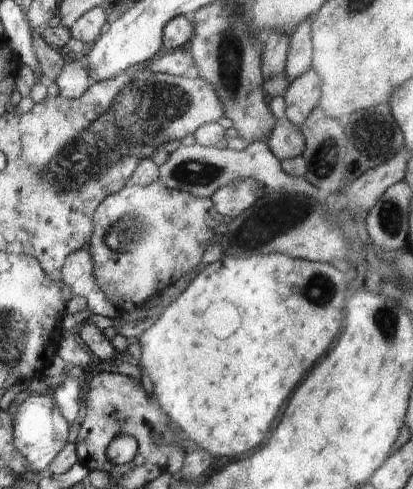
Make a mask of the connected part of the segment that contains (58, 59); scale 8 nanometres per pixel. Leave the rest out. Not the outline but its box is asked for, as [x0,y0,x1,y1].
[32,29,69,87]

